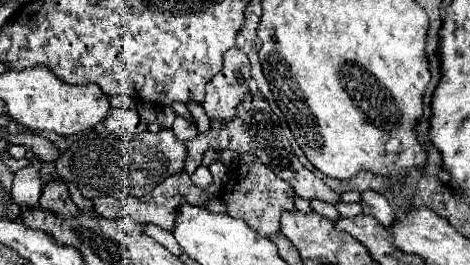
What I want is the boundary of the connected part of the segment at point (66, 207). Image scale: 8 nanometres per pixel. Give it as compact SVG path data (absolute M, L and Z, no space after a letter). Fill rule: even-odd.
M52 175L52 179L42 187L40 207L50 209L50 211L58 211L62 217L78 215L78 207L72 203L66 183L56 175Z

